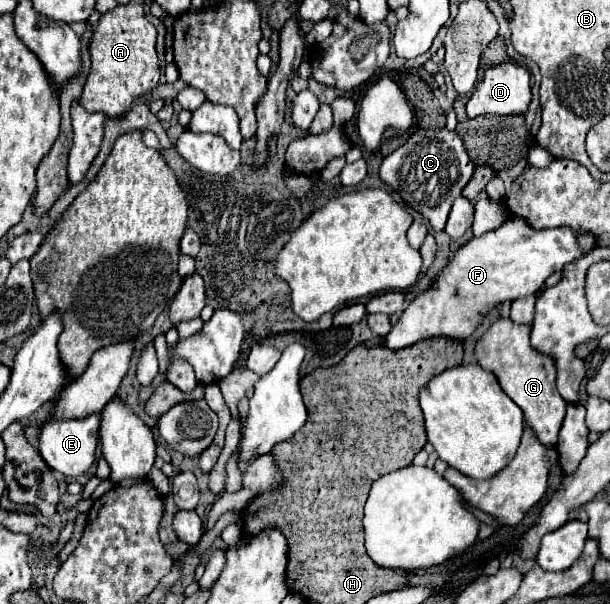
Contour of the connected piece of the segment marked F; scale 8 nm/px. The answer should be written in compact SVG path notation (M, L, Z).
M510 217L498 229L484 233L482 237L472 237L470 241L460 245L454 259L448 261L448 265L438 271L434 283L426 291L418 293L414 297L414 301L406 307L406 311L402 313L398 323L392 325L390 333L386 335L386 347L402 349L402 347L410 347L422 339L440 337L440 335L450 337L450 339L466 339L474 333L474 329L482 323L482 319L494 307L498 307L504 301L514 301L518 297L538 293L544 287L544 281L554 271L560 271L568 261L574 261L576 257L580 257L582 253L592 251L592 249L594 249L594 237L590 237L590 235L576 237L576 233L566 227L536 231L530 225L526 225L522 219Z

